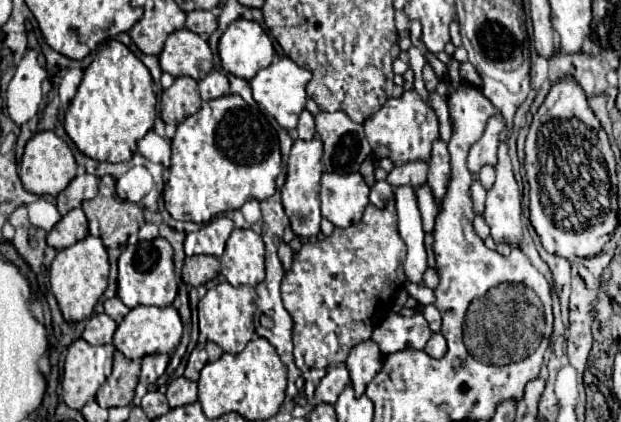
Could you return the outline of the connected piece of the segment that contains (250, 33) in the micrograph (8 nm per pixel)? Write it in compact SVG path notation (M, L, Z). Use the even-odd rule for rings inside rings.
M237 19L219 39L219 57L227 73L251 81L259 69L271 65L273 41L259 23Z

